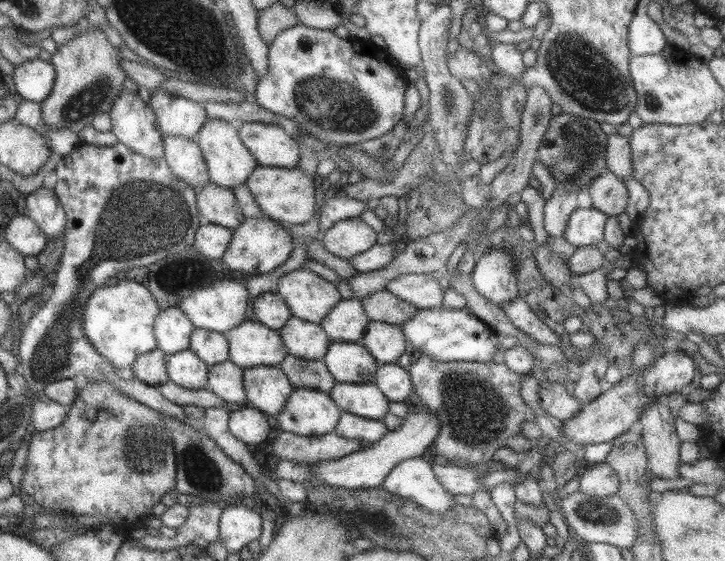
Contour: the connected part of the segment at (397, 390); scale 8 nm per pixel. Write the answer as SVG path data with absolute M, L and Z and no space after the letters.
M396 362L379 364L375 371L374 383L391 402L406 402L413 392L408 371Z

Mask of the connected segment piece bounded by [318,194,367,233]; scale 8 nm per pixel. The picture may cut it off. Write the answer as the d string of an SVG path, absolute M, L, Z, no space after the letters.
M335 196L325 199L320 207L318 230L324 233L335 222L347 220L347 218L359 217L365 211L366 204L361 200L353 200L349 196Z

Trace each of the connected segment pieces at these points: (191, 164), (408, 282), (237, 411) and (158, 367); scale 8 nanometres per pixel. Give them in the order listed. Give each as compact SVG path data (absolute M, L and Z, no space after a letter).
M164 136L162 140L163 160L172 174L196 191L208 184L205 160L195 140L178 136Z
M398 274L385 284L385 291L421 309L440 309L443 292L430 274Z
M233 407L228 414L229 433L245 445L257 445L269 436L269 422L256 408Z
M157 347L140 354L129 367L128 373L137 380L149 385L159 385L168 381L166 357Z

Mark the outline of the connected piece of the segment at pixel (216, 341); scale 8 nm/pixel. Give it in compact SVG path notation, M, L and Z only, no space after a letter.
M194 328L188 349L208 366L228 359L228 340L224 333Z

